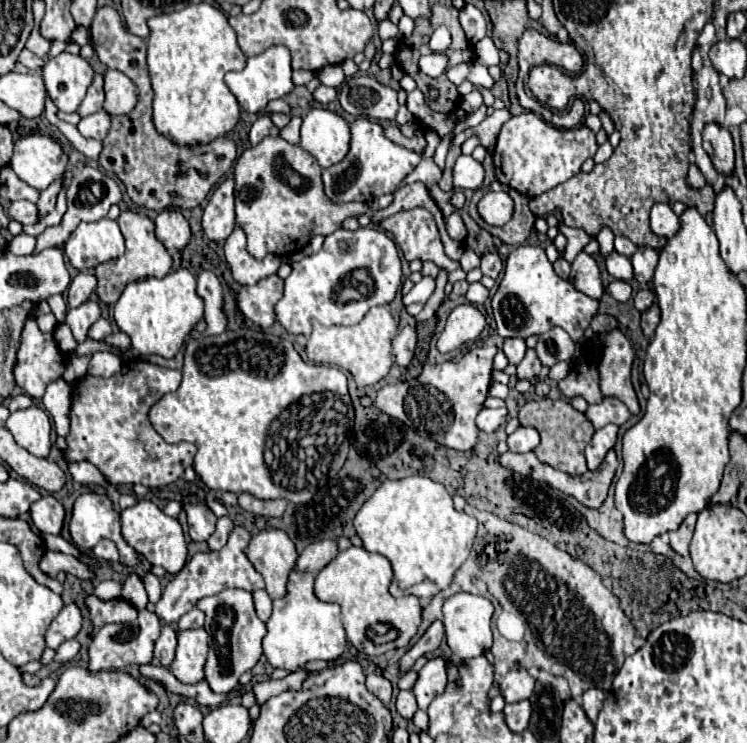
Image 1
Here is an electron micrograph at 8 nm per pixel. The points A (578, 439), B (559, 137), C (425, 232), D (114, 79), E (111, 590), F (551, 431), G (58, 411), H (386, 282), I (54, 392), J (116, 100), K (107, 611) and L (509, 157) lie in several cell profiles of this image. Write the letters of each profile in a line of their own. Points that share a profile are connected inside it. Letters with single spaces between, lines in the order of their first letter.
A F
B L
C
D J
E
G I
H
K

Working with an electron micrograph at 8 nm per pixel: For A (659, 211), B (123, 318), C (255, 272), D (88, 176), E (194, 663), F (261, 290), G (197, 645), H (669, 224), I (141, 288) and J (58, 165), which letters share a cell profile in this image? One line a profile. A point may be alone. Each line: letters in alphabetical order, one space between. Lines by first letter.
A H
B I
C
D
E G
F
J

